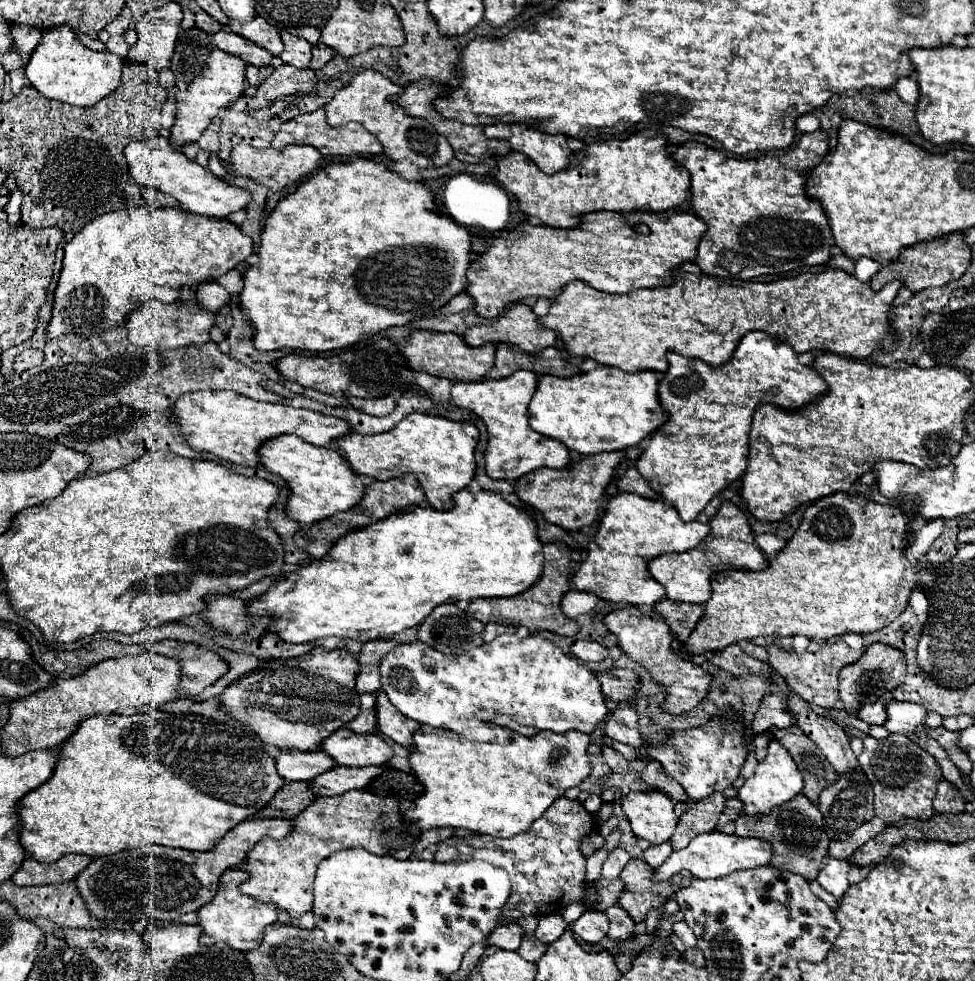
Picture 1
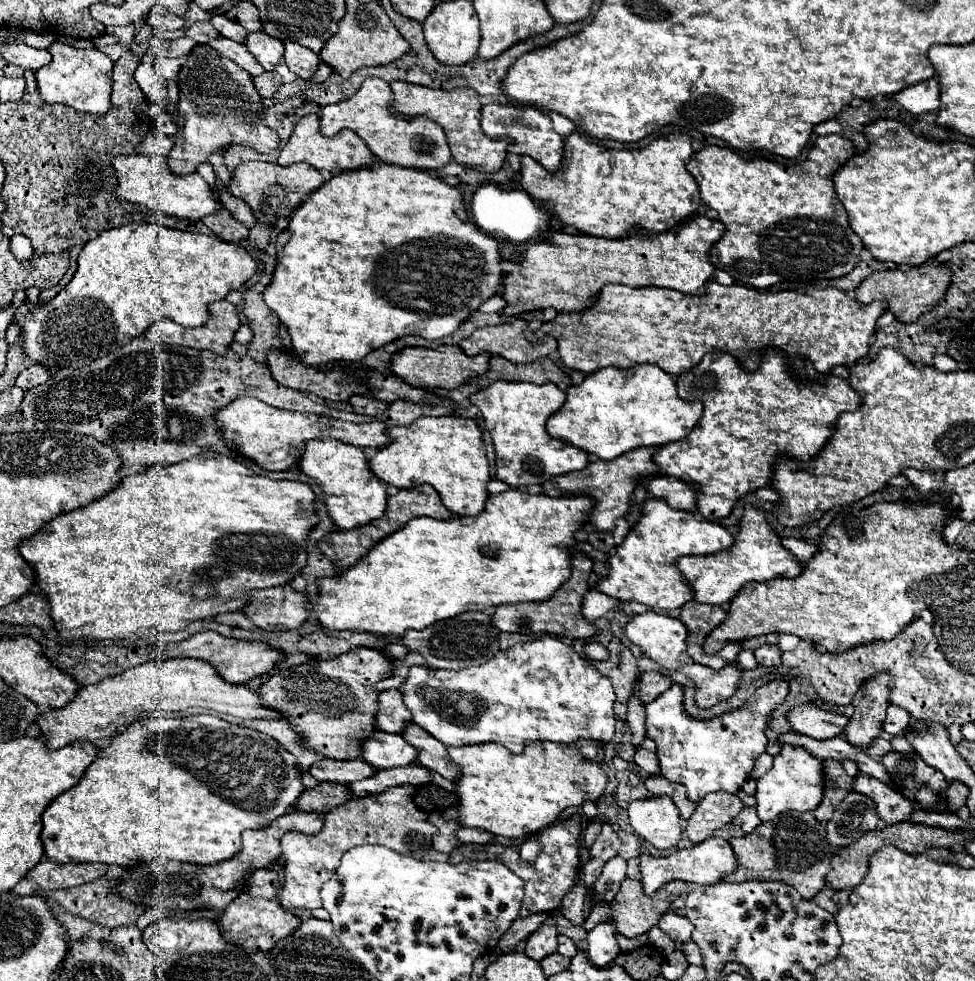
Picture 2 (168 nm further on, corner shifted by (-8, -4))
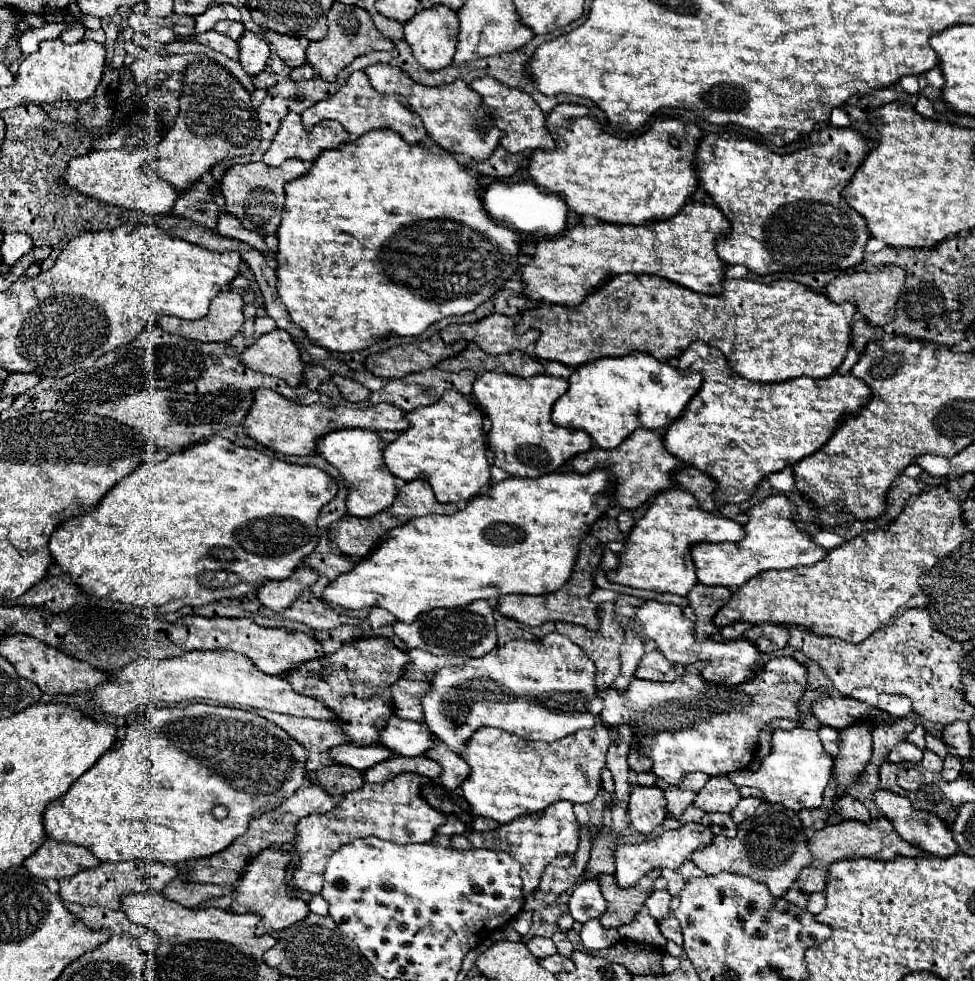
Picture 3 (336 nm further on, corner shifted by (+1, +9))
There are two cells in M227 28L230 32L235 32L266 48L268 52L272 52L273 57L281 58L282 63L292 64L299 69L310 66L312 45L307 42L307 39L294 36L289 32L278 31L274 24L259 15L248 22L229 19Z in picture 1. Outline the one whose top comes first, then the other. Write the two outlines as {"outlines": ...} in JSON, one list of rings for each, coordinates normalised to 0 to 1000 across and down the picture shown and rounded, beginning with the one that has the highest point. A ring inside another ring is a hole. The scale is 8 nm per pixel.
{"outlines":[[[[266,15],[254,22],[235,19],[233,29],[236,33],[241,33],[273,49],[275,53],[279,53],[280,58],[285,58],[290,53],[291,45],[287,39],[287,32],[282,29],[281,24],[274,22]]],[[[287,32],[287,39],[291,45],[290,53],[285,57],[289,64],[299,65],[307,70],[317,69],[320,60],[320,46],[315,43],[315,40],[292,32]]]]}

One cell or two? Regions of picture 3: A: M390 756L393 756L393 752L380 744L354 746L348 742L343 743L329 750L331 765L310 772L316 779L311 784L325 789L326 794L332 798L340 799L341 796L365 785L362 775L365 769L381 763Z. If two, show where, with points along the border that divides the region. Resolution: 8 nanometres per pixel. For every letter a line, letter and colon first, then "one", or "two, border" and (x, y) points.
A: two, border (331, 762), (346, 764), (357, 768), (361, 772)

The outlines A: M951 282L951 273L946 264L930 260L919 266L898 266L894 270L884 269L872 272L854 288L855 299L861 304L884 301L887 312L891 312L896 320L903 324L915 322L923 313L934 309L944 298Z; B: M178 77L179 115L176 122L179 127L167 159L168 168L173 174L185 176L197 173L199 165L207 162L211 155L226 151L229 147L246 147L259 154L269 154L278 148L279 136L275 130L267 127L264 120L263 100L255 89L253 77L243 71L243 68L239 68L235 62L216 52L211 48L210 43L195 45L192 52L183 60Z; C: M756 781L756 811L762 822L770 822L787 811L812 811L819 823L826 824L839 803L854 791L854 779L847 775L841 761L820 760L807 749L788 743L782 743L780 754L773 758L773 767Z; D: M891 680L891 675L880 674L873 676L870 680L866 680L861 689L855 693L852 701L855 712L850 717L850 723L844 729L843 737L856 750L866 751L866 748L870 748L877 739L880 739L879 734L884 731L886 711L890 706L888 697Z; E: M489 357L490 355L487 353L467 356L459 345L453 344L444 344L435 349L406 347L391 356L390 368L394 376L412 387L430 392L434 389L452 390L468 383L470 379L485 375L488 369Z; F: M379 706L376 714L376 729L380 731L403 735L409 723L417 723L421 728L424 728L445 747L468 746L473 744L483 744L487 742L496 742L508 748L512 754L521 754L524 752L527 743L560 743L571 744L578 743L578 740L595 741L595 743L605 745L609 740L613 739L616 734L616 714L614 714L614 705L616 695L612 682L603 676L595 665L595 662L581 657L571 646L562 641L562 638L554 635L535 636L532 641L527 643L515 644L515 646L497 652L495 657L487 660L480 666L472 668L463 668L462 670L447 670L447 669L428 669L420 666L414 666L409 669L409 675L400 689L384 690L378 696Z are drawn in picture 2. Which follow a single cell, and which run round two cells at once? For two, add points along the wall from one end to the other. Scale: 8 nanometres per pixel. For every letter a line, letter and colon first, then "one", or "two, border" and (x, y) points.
A: one
B: one
C: two, border (824, 761), (823, 795), (821, 801), (812, 811)
D: one
E: one
F: two, border (400, 689), (403, 694), (404, 705), (410, 712), (414, 722)

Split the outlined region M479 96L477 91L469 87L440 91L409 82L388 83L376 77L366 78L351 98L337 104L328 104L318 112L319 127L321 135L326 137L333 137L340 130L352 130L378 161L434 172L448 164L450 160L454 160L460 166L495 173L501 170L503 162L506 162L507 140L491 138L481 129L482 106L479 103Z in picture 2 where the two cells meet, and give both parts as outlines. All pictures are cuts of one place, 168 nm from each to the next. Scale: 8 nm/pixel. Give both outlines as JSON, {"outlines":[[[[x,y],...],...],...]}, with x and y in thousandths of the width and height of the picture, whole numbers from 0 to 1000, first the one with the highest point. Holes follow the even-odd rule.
{"outlines":[[[[386,78],[375,80],[370,85],[368,92],[365,92],[360,100],[346,106],[336,106],[334,110],[326,114],[329,138],[342,140],[349,133],[361,133],[371,143],[371,146],[381,153],[388,164],[408,169],[445,175],[456,169],[456,167],[459,167],[464,163],[464,159],[456,134],[444,124],[444,122],[433,118],[416,118],[415,116],[402,113],[400,109],[401,102],[402,95],[398,84]]],[[[413,83],[401,84],[399,89],[402,95],[401,112],[416,118],[433,118],[444,122],[456,134],[466,165],[472,169],[498,176],[508,176],[511,175],[510,173],[514,173],[516,165],[519,165],[520,143],[518,141],[504,141],[493,131],[494,108],[491,105],[492,97],[489,93],[481,89],[451,93]]]]}

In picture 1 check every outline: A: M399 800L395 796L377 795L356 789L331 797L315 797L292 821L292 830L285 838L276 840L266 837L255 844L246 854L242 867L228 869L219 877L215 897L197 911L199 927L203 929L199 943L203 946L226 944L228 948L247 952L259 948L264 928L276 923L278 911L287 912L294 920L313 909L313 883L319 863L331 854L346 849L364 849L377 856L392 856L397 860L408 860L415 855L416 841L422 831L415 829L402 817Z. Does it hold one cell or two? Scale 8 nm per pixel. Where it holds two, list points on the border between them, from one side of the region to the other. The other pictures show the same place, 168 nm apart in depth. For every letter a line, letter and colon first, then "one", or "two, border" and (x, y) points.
A: two, border (242, 867), (247, 876), (238, 888), (258, 901), (270, 902), (278, 910)

